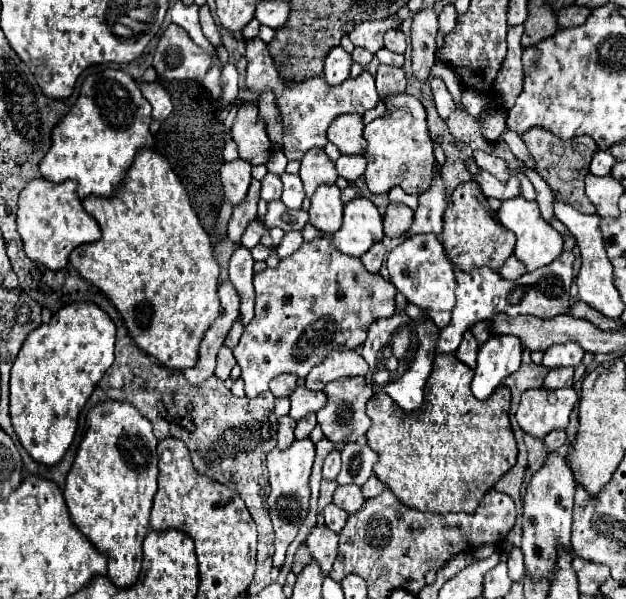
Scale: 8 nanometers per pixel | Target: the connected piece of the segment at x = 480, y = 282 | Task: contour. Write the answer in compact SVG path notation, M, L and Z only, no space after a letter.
M562 252L552 264L536 270L534 274L524 274L518 280L504 280L498 272L490 268L476 268L474 272L462 272L456 268L458 278L458 294L456 308L452 310L452 322L446 326L436 342L436 354L452 354L462 340L462 334L476 322L488 320L494 312L506 312L510 316L532 314L536 318L554 318L570 310L570 284L574 272L574 254Z

